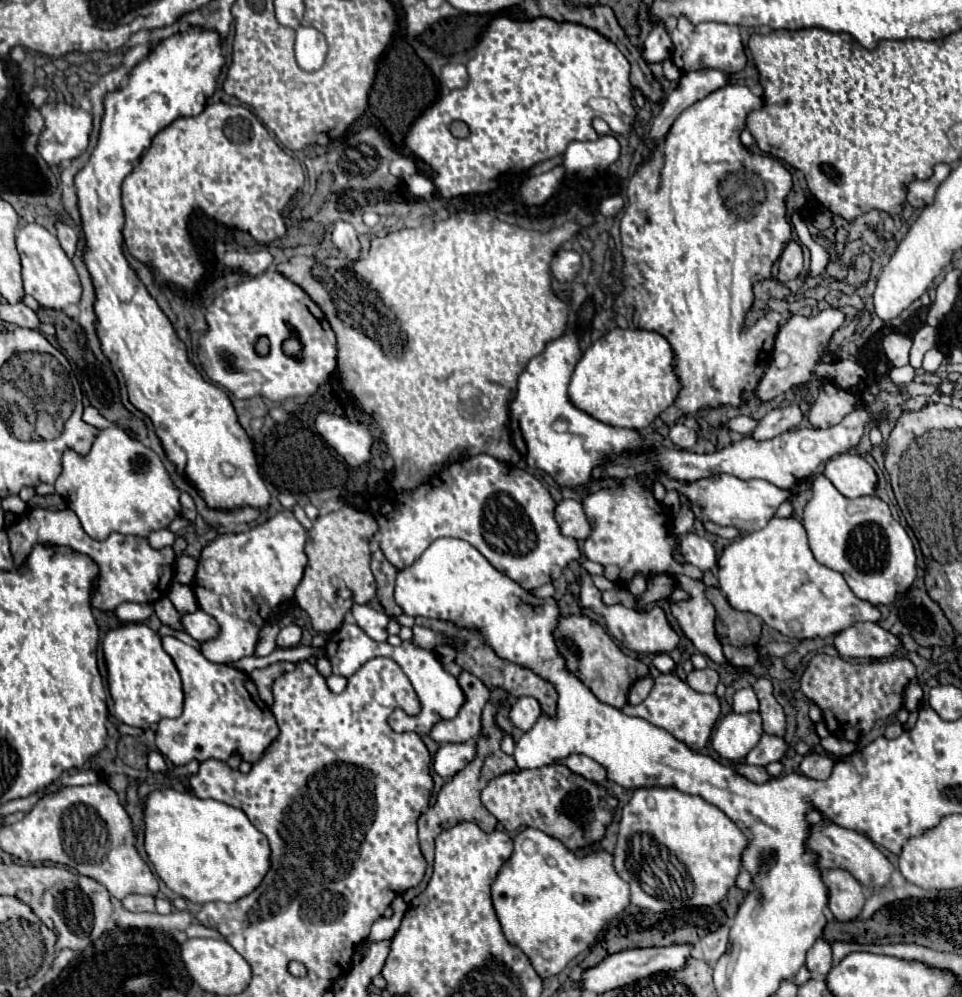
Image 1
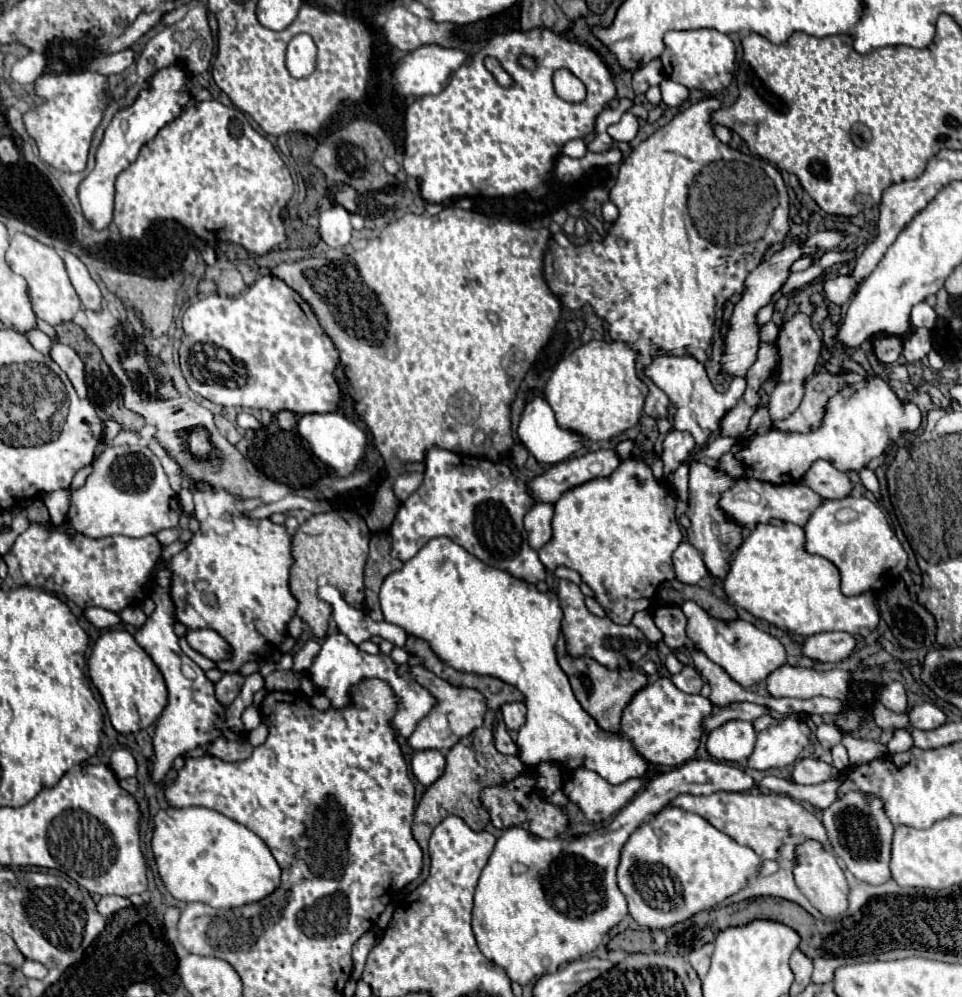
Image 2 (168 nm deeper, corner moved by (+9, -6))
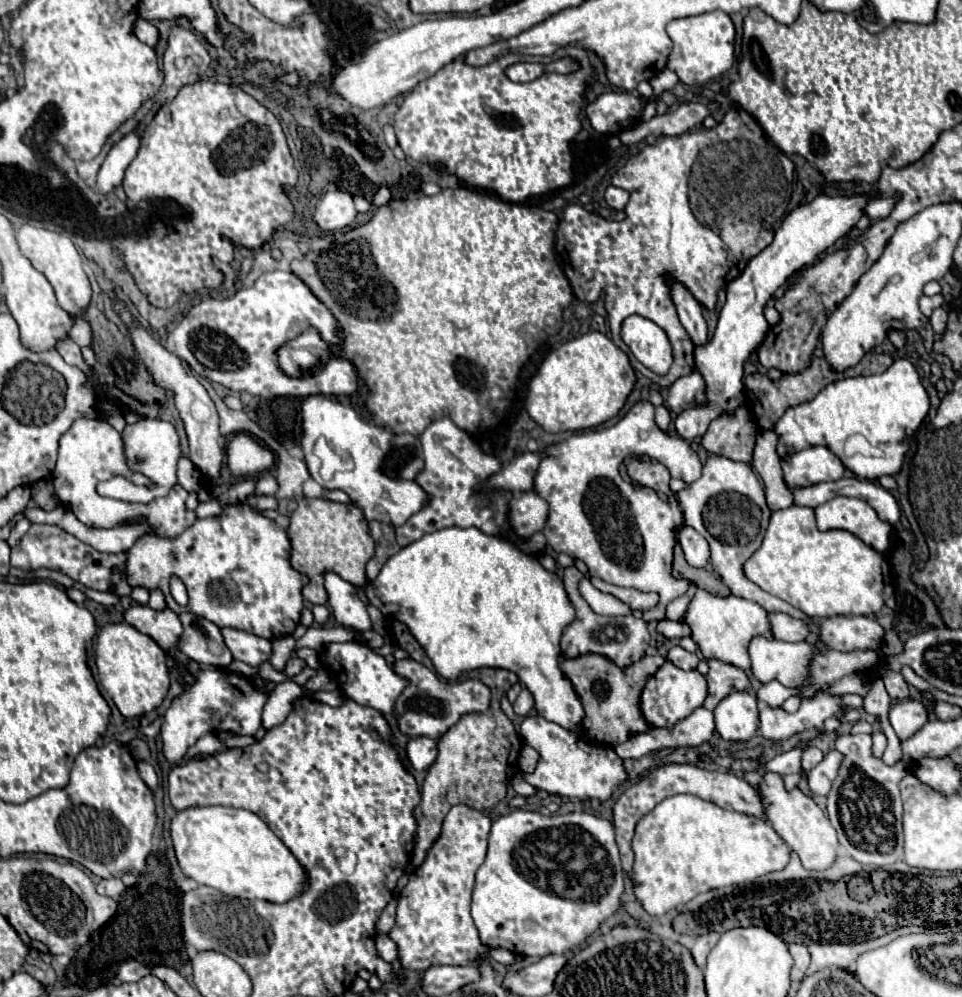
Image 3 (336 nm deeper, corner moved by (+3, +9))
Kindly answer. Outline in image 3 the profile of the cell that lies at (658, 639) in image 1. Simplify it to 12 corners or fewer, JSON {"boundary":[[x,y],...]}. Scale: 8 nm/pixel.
{"boundary":[[565,568],[575,620],[561,654],[603,654],[619,668],[641,660],[649,630],[635,616],[599,616],[579,594],[579,570]]}

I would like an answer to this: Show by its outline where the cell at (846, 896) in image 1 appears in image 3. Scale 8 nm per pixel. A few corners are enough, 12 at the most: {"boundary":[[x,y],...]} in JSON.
{"boundary":[[783,776],[759,784],[765,816],[809,870],[837,858],[825,812]]}

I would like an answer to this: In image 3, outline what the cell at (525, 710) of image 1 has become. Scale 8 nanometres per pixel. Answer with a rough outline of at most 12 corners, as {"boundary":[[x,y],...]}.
{"boundary":[[523,688],[513,710],[523,718],[533,710],[533,696],[527,688]]}

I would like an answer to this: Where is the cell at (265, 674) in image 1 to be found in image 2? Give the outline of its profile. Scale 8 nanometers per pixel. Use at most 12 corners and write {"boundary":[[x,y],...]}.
{"boundary":[[273,671],[265,677],[267,691],[299,691],[293,671]]}

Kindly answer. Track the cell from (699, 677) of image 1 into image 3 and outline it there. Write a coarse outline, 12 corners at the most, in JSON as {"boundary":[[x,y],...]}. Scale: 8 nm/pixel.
{"boundary":[[673,646],[667,660],[681,670],[693,670],[699,662],[695,654]]}

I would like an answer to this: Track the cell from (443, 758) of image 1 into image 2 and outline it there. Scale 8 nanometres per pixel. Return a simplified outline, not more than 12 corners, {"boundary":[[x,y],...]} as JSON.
{"boundary":[[437,749],[419,751],[411,759],[413,775],[425,787],[445,769]]}

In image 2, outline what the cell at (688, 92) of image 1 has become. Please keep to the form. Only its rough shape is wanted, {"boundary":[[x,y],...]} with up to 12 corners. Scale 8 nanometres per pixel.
{"boundary":[[663,79],[661,95],[667,107],[689,101],[689,89],[677,81]]}

